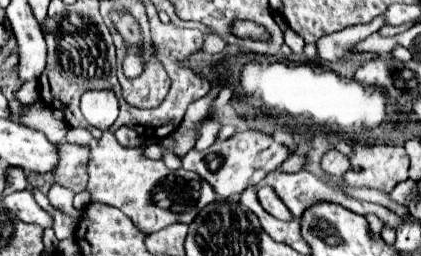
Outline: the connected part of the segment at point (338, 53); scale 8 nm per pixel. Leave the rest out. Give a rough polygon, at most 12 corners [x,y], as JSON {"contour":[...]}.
{"contour":[[378,16],[316,42],[318,57],[338,62],[350,48],[384,26]]}

